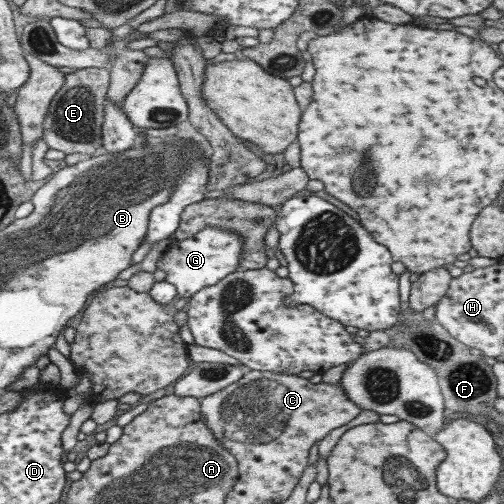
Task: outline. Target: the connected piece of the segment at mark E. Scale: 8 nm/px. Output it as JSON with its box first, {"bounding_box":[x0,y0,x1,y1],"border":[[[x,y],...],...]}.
{"bounding_box":[43,67,110,158],"border":[[[91,67],[76,69],[73,74],[65,75],[65,84],[54,96],[43,123],[43,139],[49,148],[62,150],[66,155],[78,152],[83,158],[89,158],[94,154],[96,148],[102,145],[102,126],[106,112],[104,104],[109,90],[110,78],[110,70]]]}

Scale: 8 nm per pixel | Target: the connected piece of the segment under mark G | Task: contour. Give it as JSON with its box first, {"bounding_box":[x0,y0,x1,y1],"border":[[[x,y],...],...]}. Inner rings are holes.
{"bounding_box":[156,227,244,298],"border":[[[206,227],[188,240],[174,242],[158,259],[156,269],[166,272],[165,280],[176,287],[177,293],[185,298],[196,294],[200,289],[220,282],[224,277],[240,270],[240,256],[244,239],[240,233],[220,227]]]}

